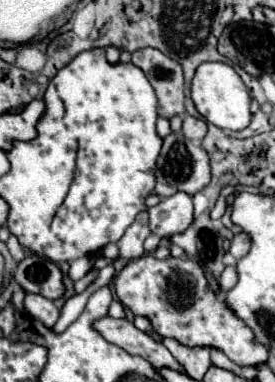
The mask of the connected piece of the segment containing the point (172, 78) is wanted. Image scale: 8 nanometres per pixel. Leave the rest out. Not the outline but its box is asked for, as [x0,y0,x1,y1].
[133,49,183,119]

